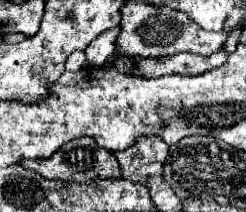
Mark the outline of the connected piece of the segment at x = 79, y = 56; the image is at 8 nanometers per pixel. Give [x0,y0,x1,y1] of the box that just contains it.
[67,52,87,72]

